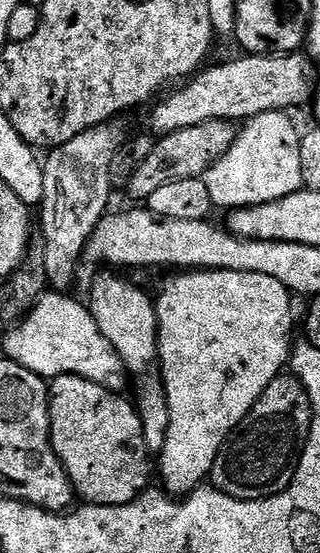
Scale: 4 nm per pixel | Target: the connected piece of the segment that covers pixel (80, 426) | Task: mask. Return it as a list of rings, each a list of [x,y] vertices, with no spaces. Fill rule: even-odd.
[[[66,374],[60,378],[50,379],[49,382],[49,409],[51,412],[51,447],[53,452],[57,456],[57,460],[65,468],[65,472],[69,476],[72,486],[75,487],[76,495],[84,503],[93,506],[124,506],[130,502],[134,502],[144,490],[148,489],[149,482],[147,482],[147,477],[153,474],[153,462],[151,462],[147,457],[149,457],[149,451],[147,445],[145,444],[145,436],[143,435],[143,429],[141,428],[141,420],[139,419],[138,409],[134,405],[131,406],[129,403],[123,399],[124,395],[122,393],[116,392],[114,390],[106,390],[101,388],[101,384],[93,384],[89,380],[85,380],[81,376],[73,376],[72,374]]]

